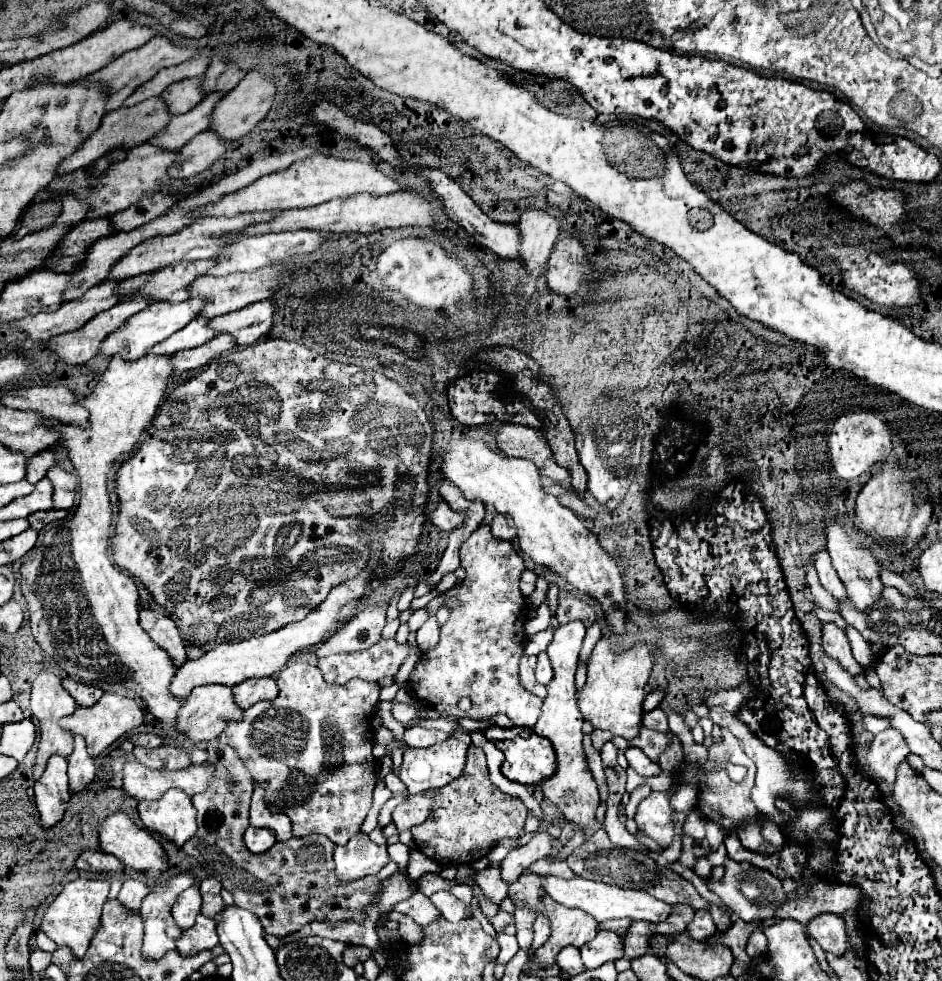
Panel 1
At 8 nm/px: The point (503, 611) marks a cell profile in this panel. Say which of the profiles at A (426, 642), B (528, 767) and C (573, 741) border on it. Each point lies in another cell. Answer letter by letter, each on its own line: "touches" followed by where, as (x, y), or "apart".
A: touches (436, 643)
B: touches (523, 727)
C: touches (540, 713)

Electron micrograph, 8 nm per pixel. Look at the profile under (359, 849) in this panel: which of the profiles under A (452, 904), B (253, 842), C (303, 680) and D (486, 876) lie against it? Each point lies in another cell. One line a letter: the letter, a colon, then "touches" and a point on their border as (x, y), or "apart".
A: apart
B: apart
C: touches (348, 840)
D: apart

